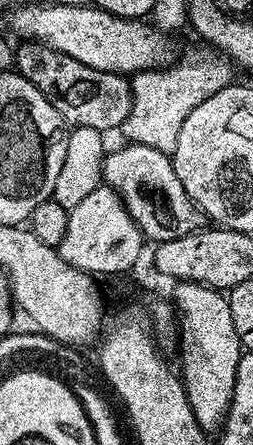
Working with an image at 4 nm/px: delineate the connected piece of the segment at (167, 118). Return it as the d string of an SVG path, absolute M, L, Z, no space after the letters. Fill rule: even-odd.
M181 58L178 62L170 61L160 68L141 70L132 75L129 78L133 97L131 110L120 126L124 137L130 143L146 145L173 155L183 120L187 120L187 116L191 116L191 112L195 112L203 100L211 100L215 92L234 85L233 68L226 61L220 61L215 58Z

